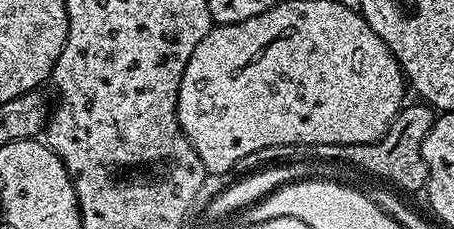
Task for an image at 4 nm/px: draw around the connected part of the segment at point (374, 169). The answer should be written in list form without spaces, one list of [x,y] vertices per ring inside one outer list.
[[[423,101],[409,102],[400,108],[388,132],[373,143],[355,143],[354,145],[322,145],[321,143],[295,143],[294,145],[270,145],[258,149],[254,153],[246,153],[242,161],[234,168],[237,176],[243,177],[267,167],[282,167],[293,163],[313,165],[321,159],[324,163],[353,163],[360,171],[373,175],[376,179],[385,179],[385,184],[404,191],[423,192],[428,185],[428,170],[422,157],[422,145],[426,141],[426,133],[438,118],[437,112]]]

